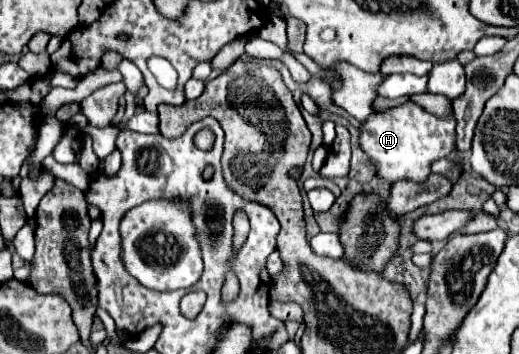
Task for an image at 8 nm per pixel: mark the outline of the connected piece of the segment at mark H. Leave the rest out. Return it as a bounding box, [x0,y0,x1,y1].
[360,102,454,184]

